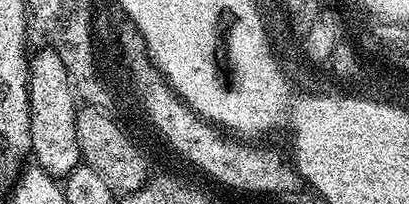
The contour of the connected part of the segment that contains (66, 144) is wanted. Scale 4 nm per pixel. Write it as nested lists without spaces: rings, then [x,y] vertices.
[[[40,48],[40,53],[30,58],[31,90],[29,111],[31,112],[31,153],[34,164],[45,170],[54,179],[65,179],[81,164],[77,147],[77,123],[75,105],[70,91],[65,66],[59,64],[54,50]]]

